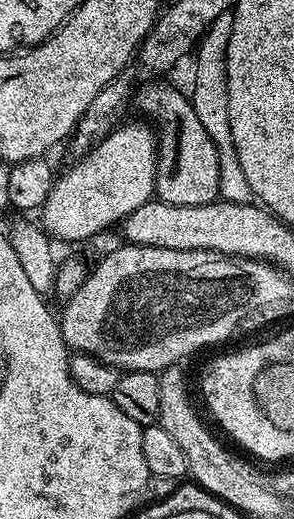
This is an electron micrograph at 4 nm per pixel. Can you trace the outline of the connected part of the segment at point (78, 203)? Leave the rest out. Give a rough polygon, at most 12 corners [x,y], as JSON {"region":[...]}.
{"region":[[115,127],[40,208],[78,243],[155,198],[155,132]]}

